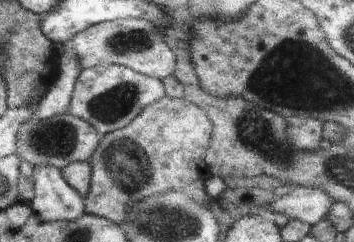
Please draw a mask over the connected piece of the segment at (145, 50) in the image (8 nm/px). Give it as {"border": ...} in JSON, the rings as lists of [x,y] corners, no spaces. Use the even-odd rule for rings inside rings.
{"border":[[[124,17],[114,22],[93,24],[84,30],[74,33],[64,46],[71,47],[81,69],[89,69],[98,65],[124,65],[136,72],[162,80],[172,76],[176,70],[174,53],[162,40],[160,32],[150,24],[136,18]]]}

